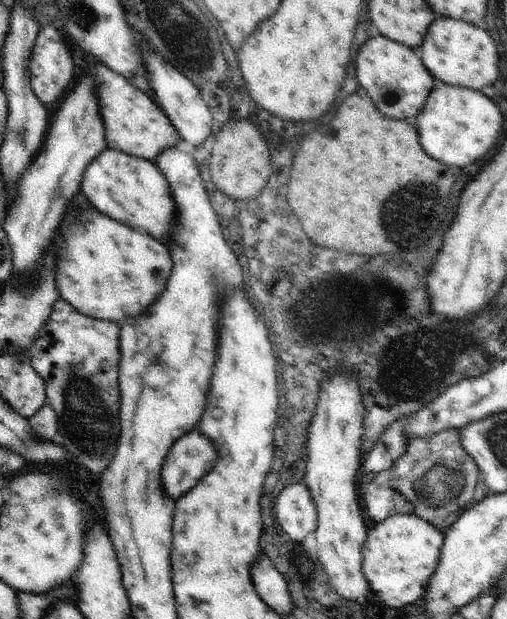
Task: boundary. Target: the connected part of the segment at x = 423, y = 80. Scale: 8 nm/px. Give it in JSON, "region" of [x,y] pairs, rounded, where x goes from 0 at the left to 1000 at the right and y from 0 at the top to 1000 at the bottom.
{"region":[[[753,57],[726,61],[718,74],[710,78],[702,90],[702,123],[710,139],[742,168],[742,174],[757,187],[781,191],[781,194],[821,191],[844,152],[862,136],[821,81]]]}

